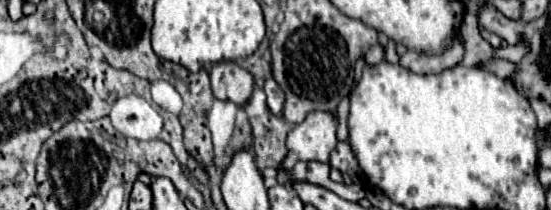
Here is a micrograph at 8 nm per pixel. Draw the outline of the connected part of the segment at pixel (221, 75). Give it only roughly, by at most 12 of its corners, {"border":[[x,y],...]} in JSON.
{"border":[[235,62],[211,68],[219,100],[245,106],[253,76]]}

